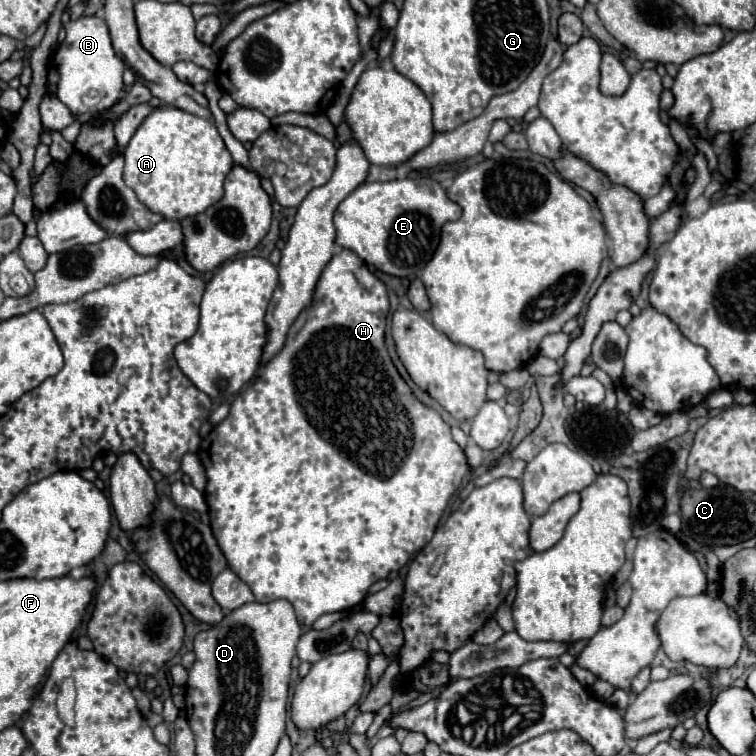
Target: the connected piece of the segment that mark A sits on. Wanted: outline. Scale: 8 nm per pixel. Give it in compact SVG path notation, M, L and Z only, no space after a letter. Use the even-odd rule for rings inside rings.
M160 105L138 127L124 151L124 183L150 211L166 219L194 217L220 201L224 179L232 169L232 155L226 149L216 125L178 107Z

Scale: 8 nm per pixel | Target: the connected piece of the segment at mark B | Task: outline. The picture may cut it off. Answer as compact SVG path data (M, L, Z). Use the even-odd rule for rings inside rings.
M80 17L64 25L66 39L52 57L52 67L48 71L48 87L62 103L66 103L74 113L92 113L108 109L124 91L122 73L124 63L116 57L106 21L102 17ZM94 91L98 103L94 107L84 105L84 95Z

